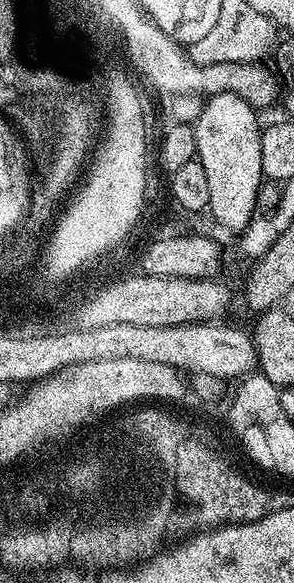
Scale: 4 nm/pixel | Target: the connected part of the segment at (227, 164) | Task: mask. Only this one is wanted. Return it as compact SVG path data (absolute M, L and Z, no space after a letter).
M228 91L210 96L202 104L200 115L193 122L197 149L195 154L205 169L205 178L209 181L209 215L212 215L227 231L243 232L257 214L255 202L259 187L265 180L261 169L261 122L256 108L246 103L241 96Z

